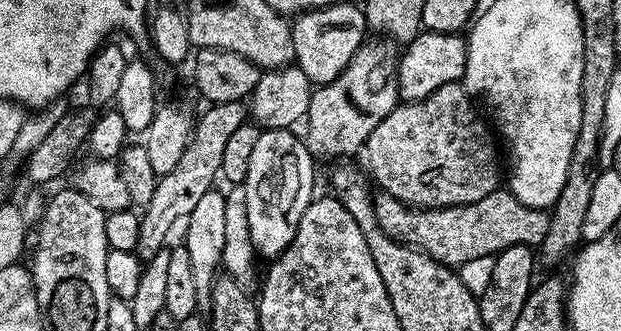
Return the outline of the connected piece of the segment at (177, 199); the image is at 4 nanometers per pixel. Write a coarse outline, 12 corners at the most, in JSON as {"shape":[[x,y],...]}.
{"shape":[[243,102],[211,104],[188,147],[159,176],[140,217],[139,246],[170,228],[215,188]]}

